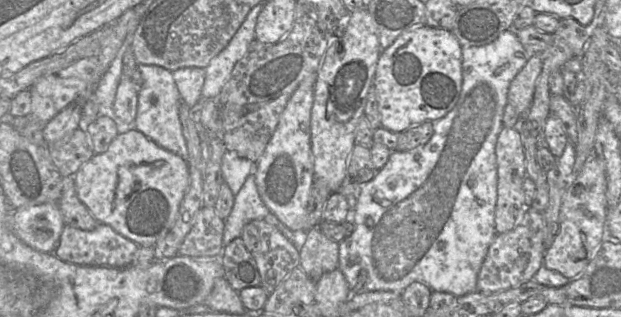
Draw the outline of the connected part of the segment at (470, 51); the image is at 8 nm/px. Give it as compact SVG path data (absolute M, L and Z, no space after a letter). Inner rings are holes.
M508 29L501 32L489 44L483 46L462 47L462 87L459 99L451 111L444 117L433 122L434 132L430 140L409 151L393 150L386 164L376 172L375 176L359 186L359 197L355 206L354 231L339 242L338 268L343 273L350 289L357 284L361 269L367 271L368 277L361 291L393 291L402 293L413 282L422 282L432 291L452 293L456 297L466 295L477 290L477 278L488 248L495 235L495 209L497 202L498 170L496 161L496 142L503 128L502 117L506 104L509 85L517 73L525 66L531 55L525 50L516 36L516 30ZM351 255L360 257L359 263L350 265Z

